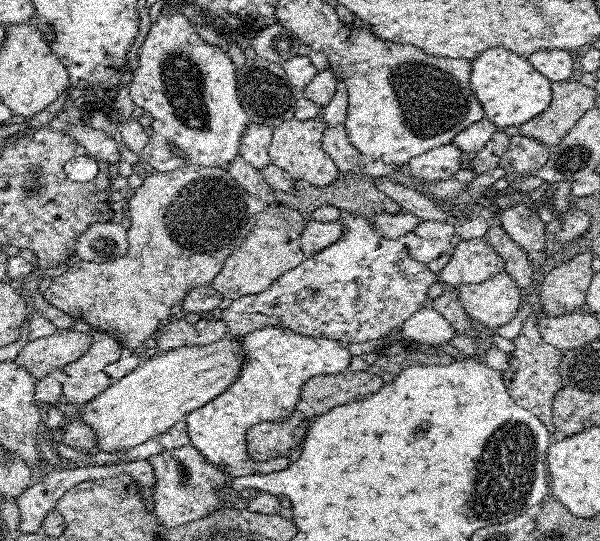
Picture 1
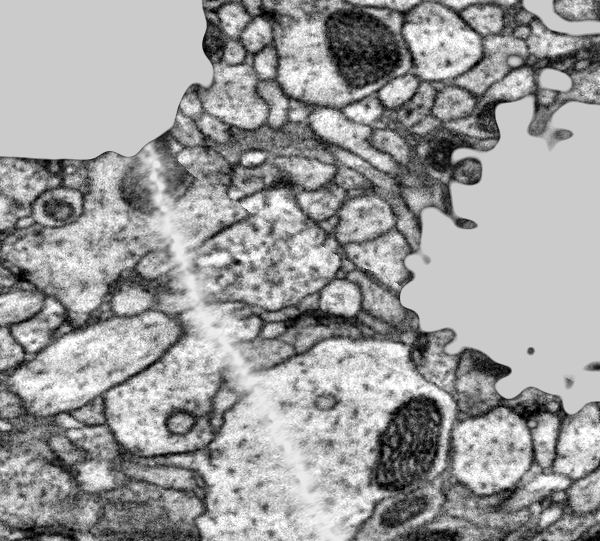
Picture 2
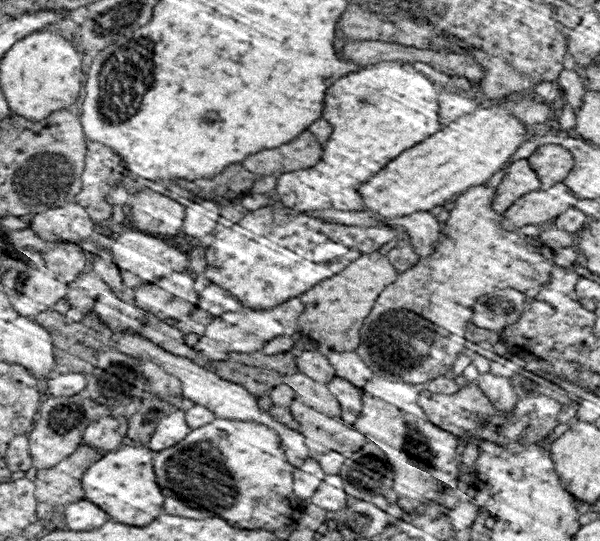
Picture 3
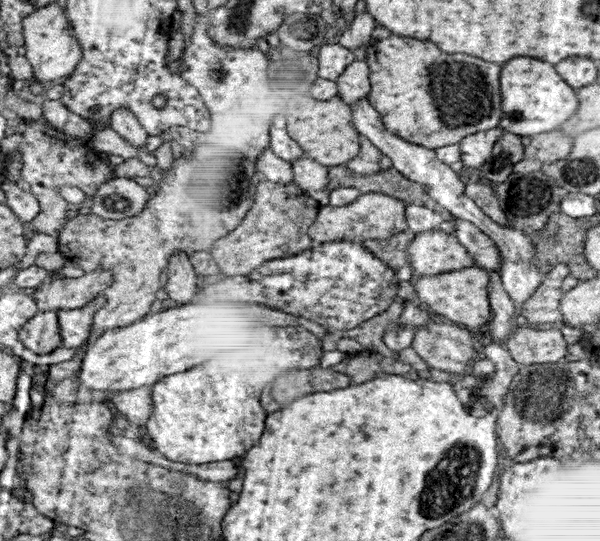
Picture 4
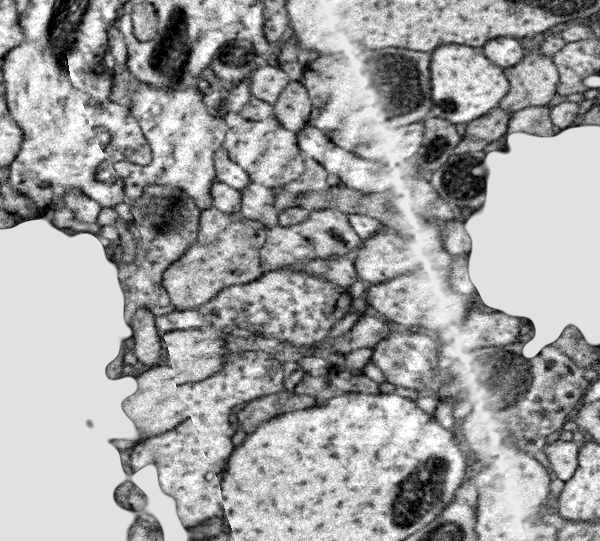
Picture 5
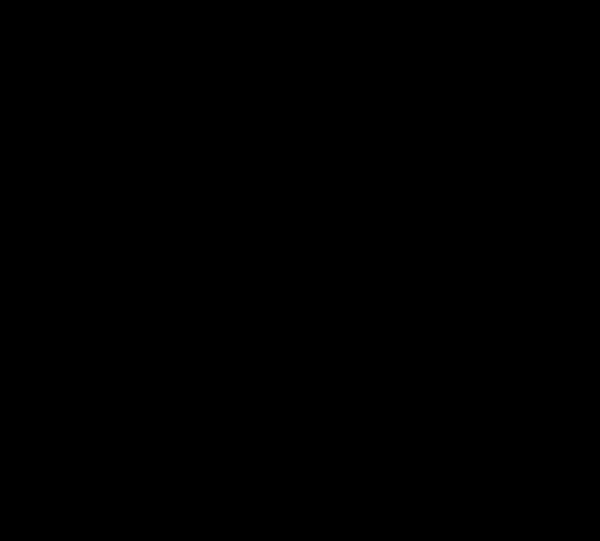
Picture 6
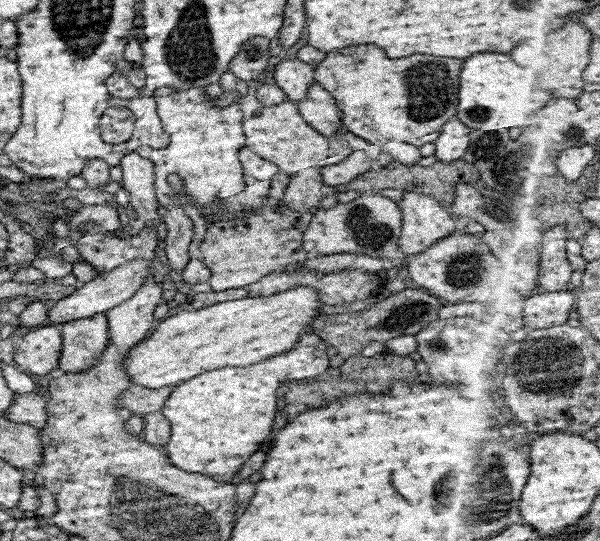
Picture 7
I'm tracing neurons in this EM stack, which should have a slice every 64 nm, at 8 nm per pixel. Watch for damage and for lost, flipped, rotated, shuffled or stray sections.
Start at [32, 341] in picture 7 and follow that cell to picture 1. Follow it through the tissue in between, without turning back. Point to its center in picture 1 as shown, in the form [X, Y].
[82, 384]

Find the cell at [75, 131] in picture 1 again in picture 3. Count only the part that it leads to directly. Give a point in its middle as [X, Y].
[501, 394]

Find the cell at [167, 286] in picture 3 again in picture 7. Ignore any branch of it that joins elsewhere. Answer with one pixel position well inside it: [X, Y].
[425, 222]

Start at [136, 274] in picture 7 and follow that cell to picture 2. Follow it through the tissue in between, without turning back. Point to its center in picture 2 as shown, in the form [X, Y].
[7, 309]

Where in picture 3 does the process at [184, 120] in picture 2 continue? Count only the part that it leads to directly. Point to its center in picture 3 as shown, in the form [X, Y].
[348, 364]

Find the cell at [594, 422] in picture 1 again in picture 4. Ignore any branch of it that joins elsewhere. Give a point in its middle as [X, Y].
[565, 411]

